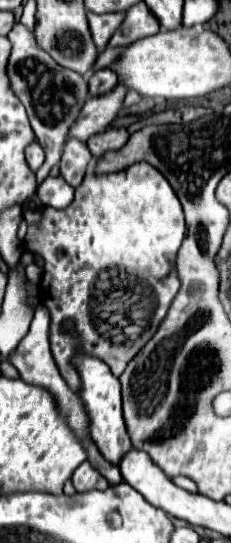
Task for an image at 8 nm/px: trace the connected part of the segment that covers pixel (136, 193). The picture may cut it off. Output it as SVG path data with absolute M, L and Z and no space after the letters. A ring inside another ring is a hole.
M137 162L127 170L113 174L95 174L89 170L79 190L75 190L75 200L65 210L45 208L41 226L29 228L25 248L45 260L45 274L39 292L43 306L51 312L51 352L71 390L77 392L81 387L81 380L71 364L75 346L77 350L81 346L81 350L101 358L115 376L121 376L127 362L131 362L131 358L135 358L135 354L139 354L139 350L143 350L151 340L179 292L175 258L186 232L177 194L165 176L147 162ZM67 320L75 320L75 332L79 338L73 338L73 334L65 330Z

